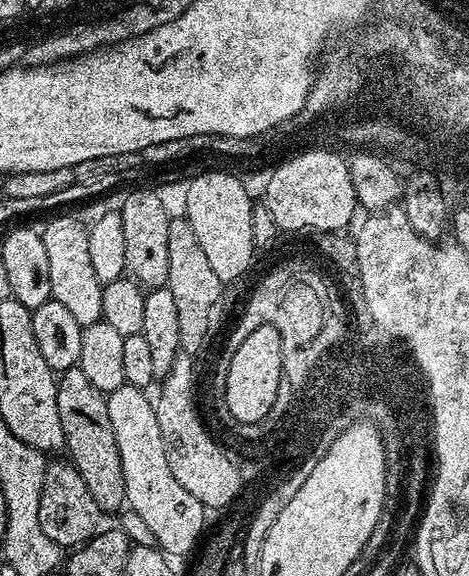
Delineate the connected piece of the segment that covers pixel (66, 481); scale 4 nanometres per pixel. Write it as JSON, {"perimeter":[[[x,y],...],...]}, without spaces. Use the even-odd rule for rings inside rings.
{"perimeter":[[[51,460],[47,464],[44,471],[43,490],[40,491],[39,519],[40,528],[45,535],[63,547],[83,545],[99,532],[103,524],[101,521],[104,520],[102,509],[96,507],[96,499],[92,499],[84,479],[80,479],[80,471],[76,471],[76,467],[70,464],[69,460]]]}

